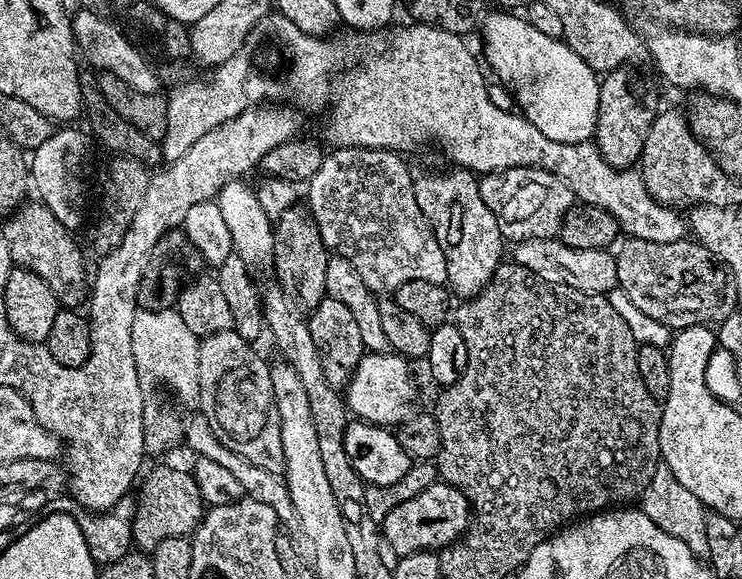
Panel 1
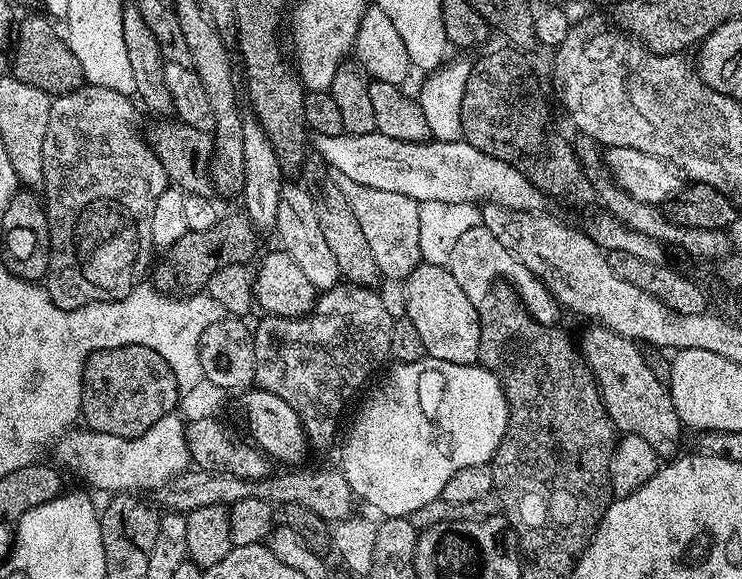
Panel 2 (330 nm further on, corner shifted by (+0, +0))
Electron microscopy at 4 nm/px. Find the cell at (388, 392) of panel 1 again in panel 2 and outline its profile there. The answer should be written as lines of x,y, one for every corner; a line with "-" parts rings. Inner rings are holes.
425,358
409,364
397,363
395,367
396,369
365,398
364,405
361,406
360,413
357,414
356,421
353,422
352,429
349,430
348,437
344,440
344,453
341,454
340,461
338,461
346,482
350,482
353,497
360,499
361,496
370,507
377,508
381,512
379,515
384,518
390,516
408,517
411,512
418,510
418,506
426,506
426,502
441,499
446,482
450,482
450,478
454,478
454,474
458,474
458,470
466,470
470,466
488,464
491,461
508,429
506,394
502,390
496,375
483,368
479,363
455,364
454,362

